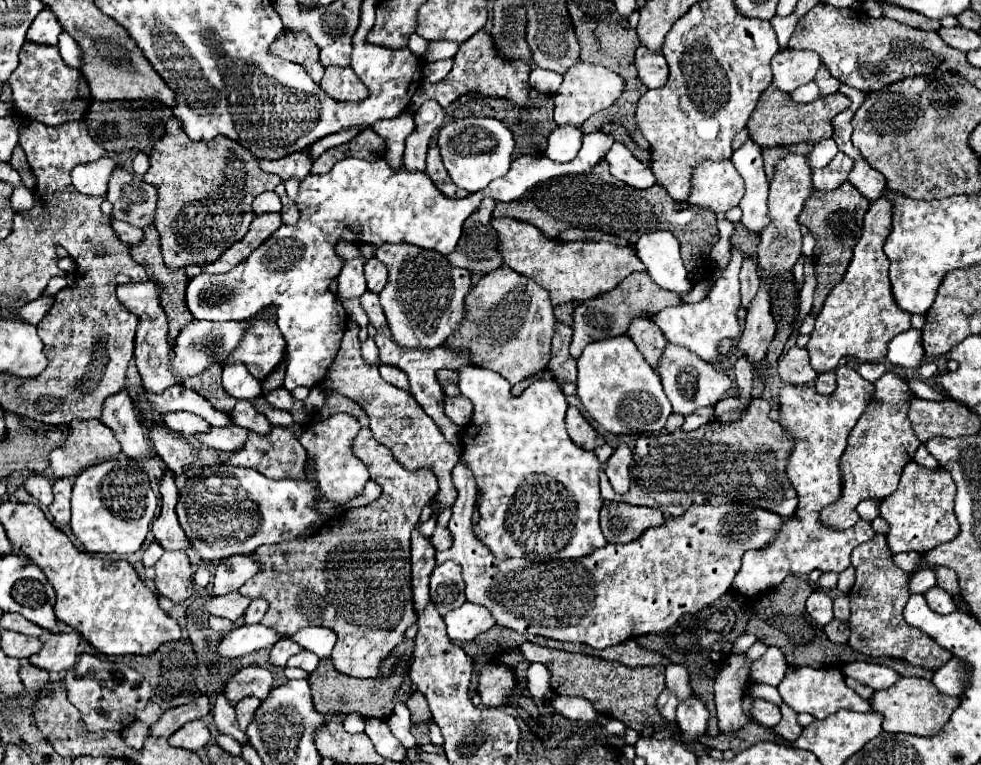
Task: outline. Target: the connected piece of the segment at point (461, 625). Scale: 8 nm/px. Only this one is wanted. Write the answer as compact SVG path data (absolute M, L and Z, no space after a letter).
M469 601L463 607L447 613L443 621L447 625L447 635L453 641L473 641L477 635L495 625L491 613L485 607L473 605Z

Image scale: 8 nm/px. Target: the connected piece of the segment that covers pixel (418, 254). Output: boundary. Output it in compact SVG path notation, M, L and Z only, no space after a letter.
M383 245L375 251L375 257L389 269L389 283L379 297L393 339L407 349L441 347L465 315L463 299L471 289L469 271L451 265L447 257L437 251L423 251L421 247Z

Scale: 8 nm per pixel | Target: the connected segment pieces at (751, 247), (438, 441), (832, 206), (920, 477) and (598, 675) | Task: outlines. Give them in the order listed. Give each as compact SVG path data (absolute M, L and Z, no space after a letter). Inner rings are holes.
M735 223L735 233L731 235L731 247L741 251L743 257L751 257L751 253L757 251L757 243L759 243L759 235L747 231L743 227L743 223Z
M349 321L347 331L341 339L341 349L339 349L335 361L331 363L331 369L327 371L325 381L321 383L321 389L325 393L335 391L335 393L347 395L349 399L357 401L369 417L369 429L371 429L373 437L381 445L391 449L393 457L405 469L409 469L409 471L417 471L417 469L433 471L433 475L437 477L437 483L439 483L439 491L431 503L431 509L435 515L439 515L443 509L453 507L453 503L457 499L457 491L455 491L453 481L451 481L451 471L461 457L461 447L445 441L439 427L435 427L435 423L431 423L431 417L419 407L419 403L415 403L413 395L409 395L403 389L399 389L391 383L385 383L381 379L377 365L369 365L361 357L361 349L359 349L361 343L359 343L357 335L359 335L359 325L355 321Z
M845 181L841 187L837 187L835 191L815 191L801 215L799 215L799 223L805 225L817 239L815 251L813 251L813 259L815 259L815 269L817 269L817 289L815 289L815 301L813 301L813 313L817 315L827 299L827 295L831 293L831 289L843 279L851 257L853 257L853 247L861 235L861 227L863 227L863 215L869 209L869 199L859 195L859 191Z
M909 461L903 469L899 487L893 495L881 501L881 517L891 525L887 533L887 543L891 553L901 551L919 551L927 553L929 549L951 541L959 531L959 521L953 513L955 483L945 469L927 469Z
M523 643L519 649L527 663L543 663L549 669L551 687L557 695L583 697L593 703L599 715L615 717L635 731L641 731L647 723L655 727L663 723L663 717L655 707L655 701L659 693L665 689L665 665L627 667L615 661L605 661L599 657L591 657L583 653L567 653L567 651L561 651L563 655L555 655L547 661L547 651L555 651L555 649L541 647L537 643Z

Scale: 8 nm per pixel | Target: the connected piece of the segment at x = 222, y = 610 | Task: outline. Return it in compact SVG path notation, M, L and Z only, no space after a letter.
M239 591L221 595L221 597L211 597L203 603L205 613L209 615L217 615L217 617L227 617L231 621L237 621L239 617L243 617L245 609L249 605L249 599L243 597Z

